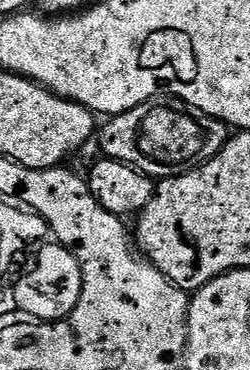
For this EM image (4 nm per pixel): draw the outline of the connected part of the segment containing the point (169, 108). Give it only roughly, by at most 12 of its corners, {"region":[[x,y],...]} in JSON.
{"region":[[145,100],[96,136],[105,159],[158,182],[232,135],[182,100]]}

